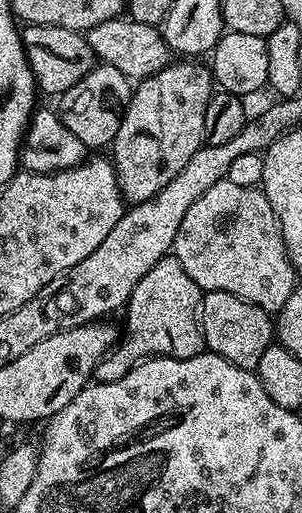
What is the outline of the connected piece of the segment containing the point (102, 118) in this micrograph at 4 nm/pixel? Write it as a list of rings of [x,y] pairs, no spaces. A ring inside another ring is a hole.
[[[98,64],[91,72],[87,72],[87,76],[83,76],[83,80],[79,80],[79,84],[75,84],[75,88],[60,95],[59,113],[63,124],[71,128],[71,133],[78,140],[83,140],[86,148],[108,147],[119,132],[119,124],[129,106],[130,93],[130,79],[125,78],[119,68]]]

